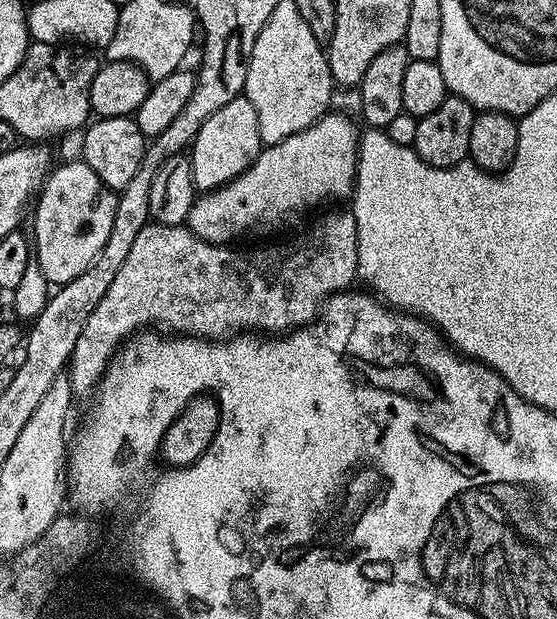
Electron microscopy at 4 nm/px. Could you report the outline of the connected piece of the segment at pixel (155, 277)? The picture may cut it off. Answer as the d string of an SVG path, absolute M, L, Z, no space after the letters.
M328 210L325 216L320 216L301 236L296 236L293 240L288 240L285 244L268 244L265 248L244 248L248 246L229 246L226 244L212 244L208 240L198 238L187 226L166 226L149 222L143 230L138 233L138 239L134 241L134 247L130 250L126 262L122 262L122 266L118 269L118 274L114 277L114 282L110 285L110 290L106 290L106 294L102 294L102 302L98 302L98 306L94 306L94 314L90 314L90 319L86 322L86 326L82 330L78 342L74 342L74 350L72 358L68 361L67 374L72 383L72 389L77 397L95 393L100 387L104 372L108 368L108 361L116 355L118 349L129 338L137 335L141 330L156 329L167 330L172 334L181 336L198 336L206 340L223 341L225 338L231 338L237 334L244 334L251 330L256 334L287 334L295 329L305 327L319 316L321 308L324 307L325 300L335 296L336 293L342 292L353 287L352 283L357 283L358 277L358 226L354 214L350 210L344 212L332 212L336 210Z

